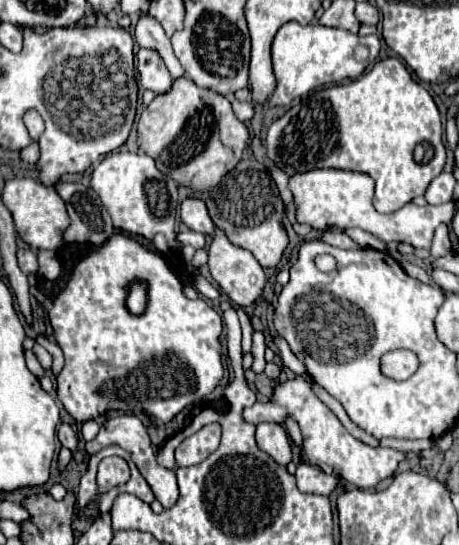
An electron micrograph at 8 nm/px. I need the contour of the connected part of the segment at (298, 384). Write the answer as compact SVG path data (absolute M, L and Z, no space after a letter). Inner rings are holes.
M293 378L287 382L279 382L275 390L275 398L267 404L255 402L251 408L243 412L243 420L249 424L261 424L261 422L277 422L283 424L285 416L293 414L295 420L301 426L303 434L303 456L309 464L317 464L323 472L339 476L351 484L355 484L361 490L375 488L381 480L393 476L399 462L405 458L403 452L397 452L393 448L371 448L359 440L355 440L337 420L337 416L315 396L311 386L301 380Z

